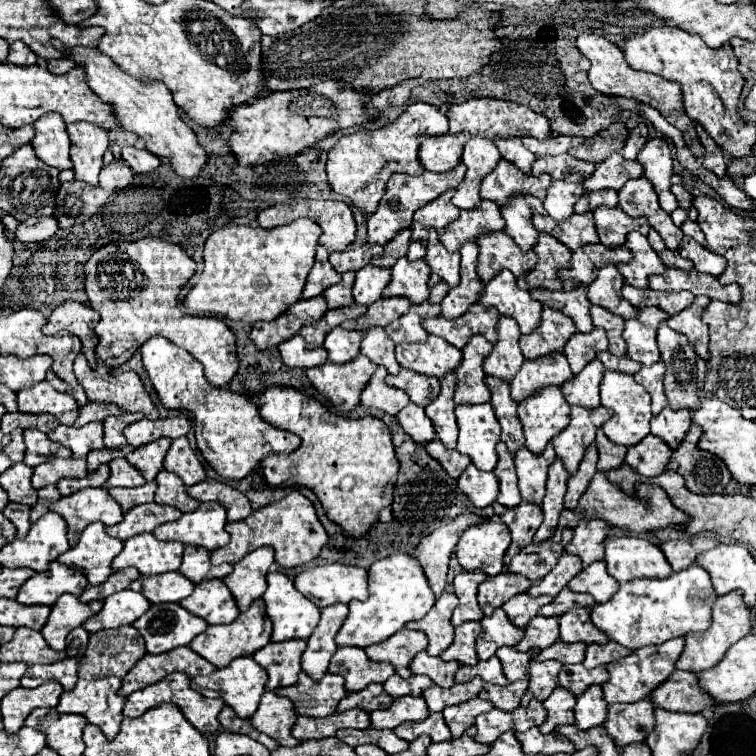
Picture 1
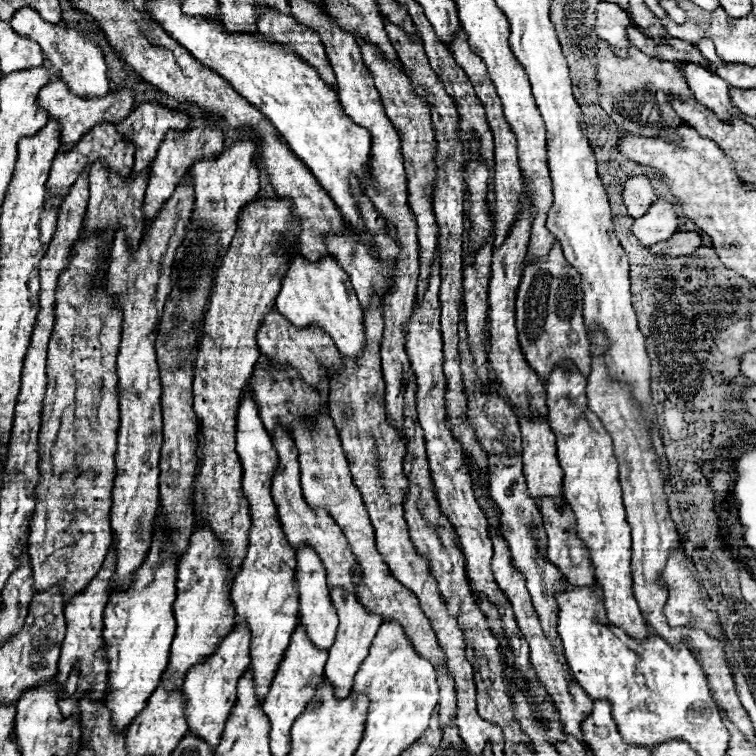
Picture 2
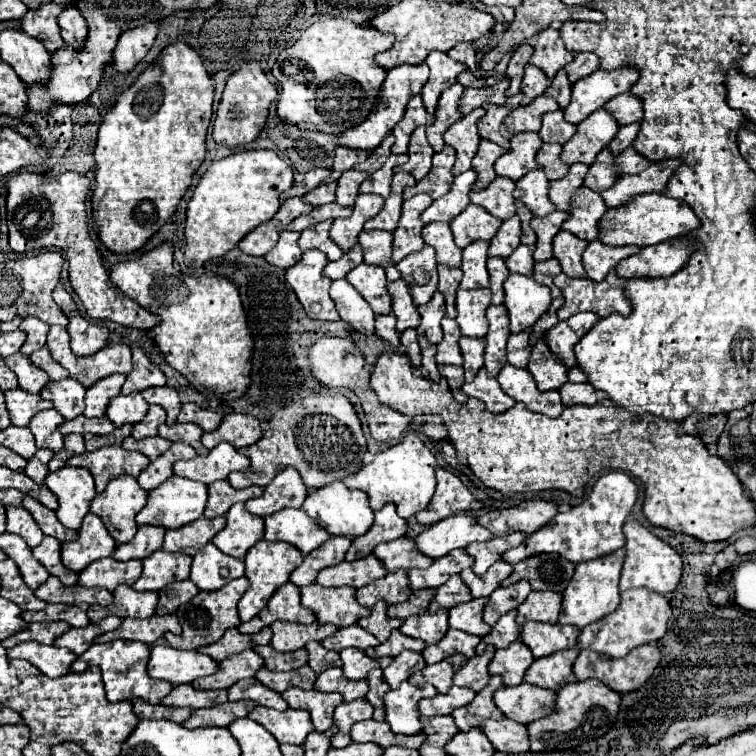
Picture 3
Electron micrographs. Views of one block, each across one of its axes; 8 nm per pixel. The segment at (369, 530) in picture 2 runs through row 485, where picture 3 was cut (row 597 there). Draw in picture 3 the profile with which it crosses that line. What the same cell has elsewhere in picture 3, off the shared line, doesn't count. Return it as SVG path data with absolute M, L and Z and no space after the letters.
M318 584L302 586L302 604L314 612L318 624L334 624L338 628L352 626L360 618L370 614L370 608L364 608L354 598L354 588L324 588Z

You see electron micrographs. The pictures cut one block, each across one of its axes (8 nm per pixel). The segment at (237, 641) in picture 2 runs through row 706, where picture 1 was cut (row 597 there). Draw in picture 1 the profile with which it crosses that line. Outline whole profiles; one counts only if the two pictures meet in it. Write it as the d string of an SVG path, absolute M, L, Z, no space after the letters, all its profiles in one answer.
M206 580L194 586L194 592L180 602L184 610L204 618L208 624L228 624L238 618L236 602L222 580Z

